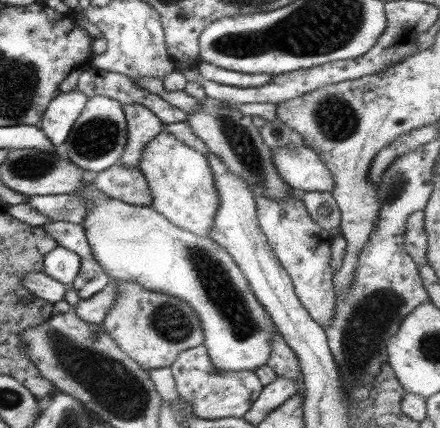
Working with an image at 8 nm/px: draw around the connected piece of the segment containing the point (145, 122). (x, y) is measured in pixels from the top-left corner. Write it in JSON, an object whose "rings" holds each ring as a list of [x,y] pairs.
{"rings":[[[123,104],[122,109],[126,121],[127,144],[119,155],[118,162],[125,167],[138,167],[141,149],[162,130],[163,125],[153,112],[141,104]]]}

